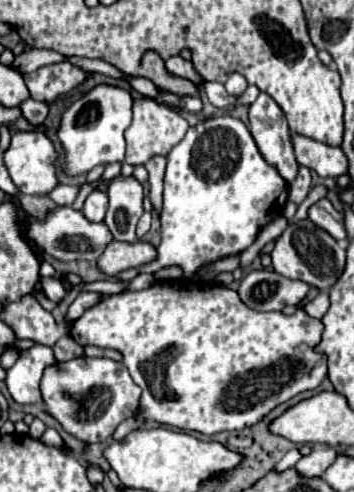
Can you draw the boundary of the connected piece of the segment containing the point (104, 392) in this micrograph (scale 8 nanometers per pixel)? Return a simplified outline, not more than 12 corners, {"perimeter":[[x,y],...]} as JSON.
{"perimeter":[[85,356],[45,370],[45,410],[105,442],[137,416],[121,362]]}

